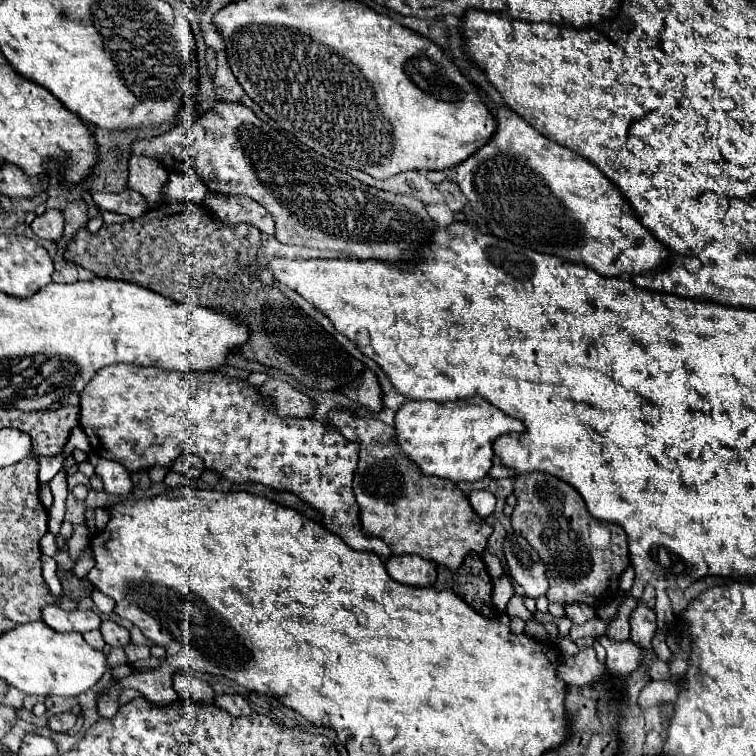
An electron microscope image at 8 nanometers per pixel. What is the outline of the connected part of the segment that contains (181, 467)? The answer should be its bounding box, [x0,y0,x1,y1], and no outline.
[172,453,204,479]

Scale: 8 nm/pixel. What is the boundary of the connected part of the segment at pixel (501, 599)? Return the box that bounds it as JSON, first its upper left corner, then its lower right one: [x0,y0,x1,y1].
[492,575,514,611]

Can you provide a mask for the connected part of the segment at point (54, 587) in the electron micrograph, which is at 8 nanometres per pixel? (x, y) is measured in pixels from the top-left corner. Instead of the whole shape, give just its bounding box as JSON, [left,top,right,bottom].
[42,555,63,597]

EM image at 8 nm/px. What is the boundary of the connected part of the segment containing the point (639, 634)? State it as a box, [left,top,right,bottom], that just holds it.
[630,605,656,651]

